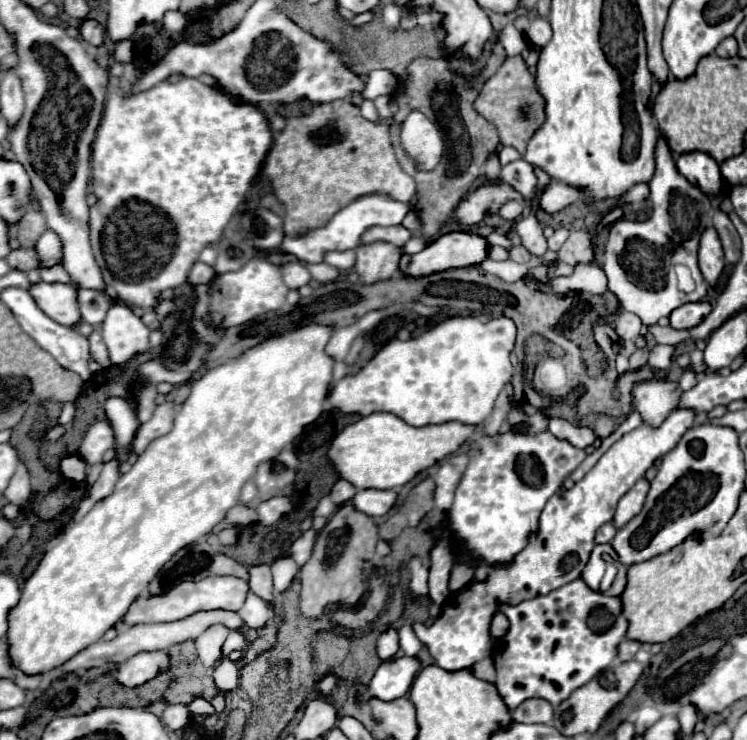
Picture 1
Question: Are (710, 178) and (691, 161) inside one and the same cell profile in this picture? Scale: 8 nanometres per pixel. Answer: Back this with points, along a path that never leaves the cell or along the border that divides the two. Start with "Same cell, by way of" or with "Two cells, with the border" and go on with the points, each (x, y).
Same cell, by way of (711, 179), (707, 184)

